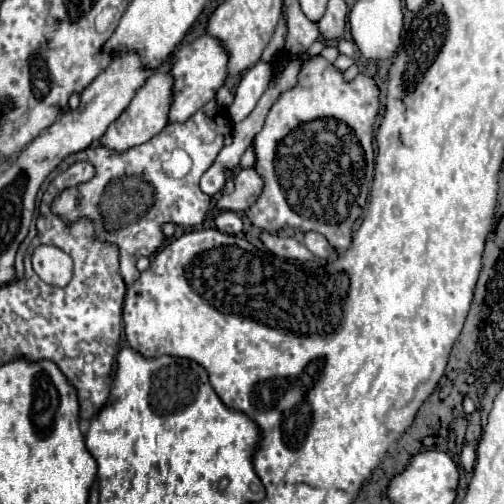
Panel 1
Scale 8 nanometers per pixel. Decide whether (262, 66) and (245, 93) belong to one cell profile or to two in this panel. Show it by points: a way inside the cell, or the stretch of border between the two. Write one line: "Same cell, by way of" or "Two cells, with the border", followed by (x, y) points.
Same cell, by way of (251, 76)

